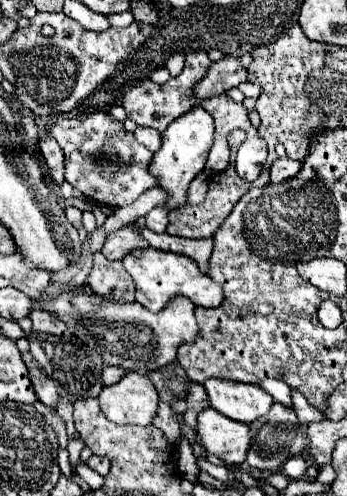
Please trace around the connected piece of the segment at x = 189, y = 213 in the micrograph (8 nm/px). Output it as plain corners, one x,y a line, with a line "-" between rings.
232,131
228,135
228,145
230,145
230,161
227,169
220,174
215,174
209,179
209,187
206,193
206,197
200,205
184,205
180,209
174,209
170,211
168,219
168,233
170,235
176,235
176,237
190,237
190,239
204,239
204,237
212,237
218,229
218,225
222,225
222,221
230,215
230,211
234,209
234,205
240,201
240,197
252,189
252,187
263,187
270,182
270,167
271,164
265,164
263,171
254,182
247,183
240,178
235,169
235,157
240,143
246,139
246,133
244,131

